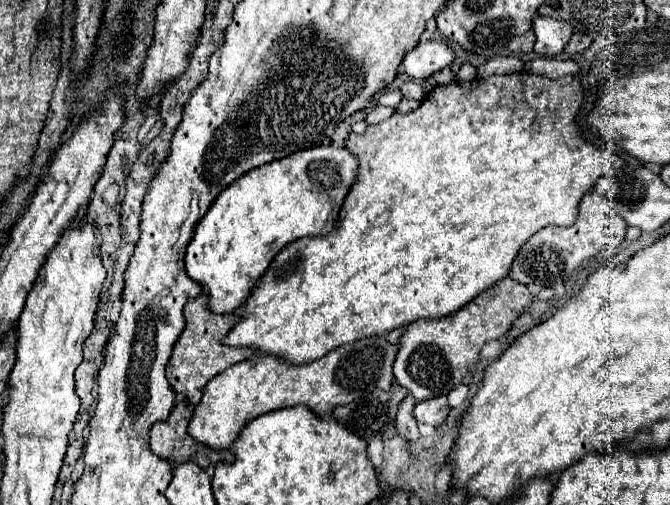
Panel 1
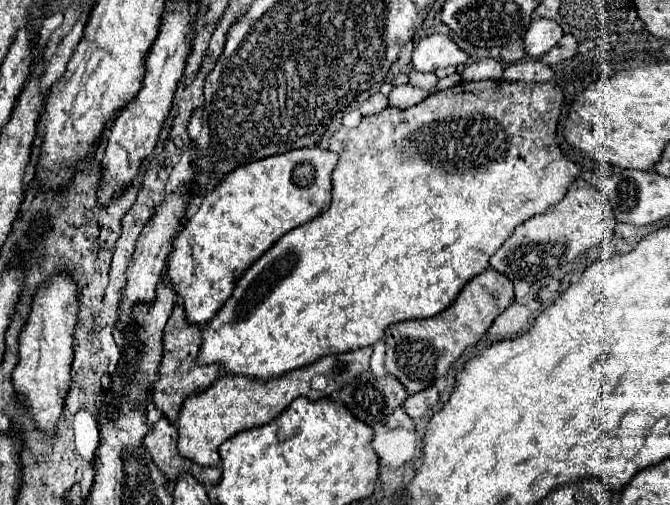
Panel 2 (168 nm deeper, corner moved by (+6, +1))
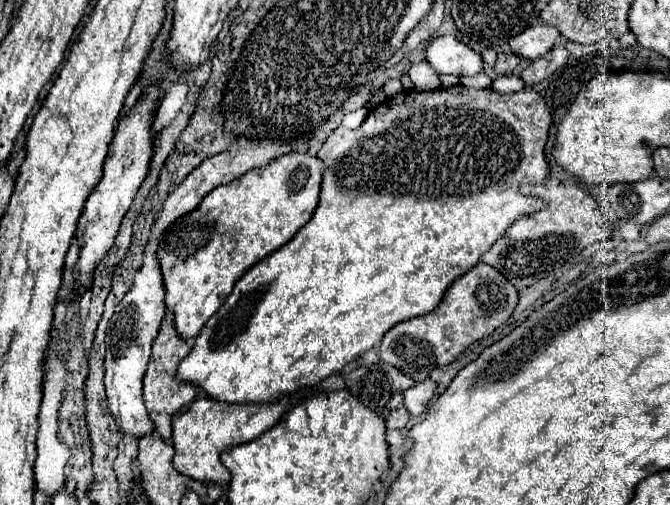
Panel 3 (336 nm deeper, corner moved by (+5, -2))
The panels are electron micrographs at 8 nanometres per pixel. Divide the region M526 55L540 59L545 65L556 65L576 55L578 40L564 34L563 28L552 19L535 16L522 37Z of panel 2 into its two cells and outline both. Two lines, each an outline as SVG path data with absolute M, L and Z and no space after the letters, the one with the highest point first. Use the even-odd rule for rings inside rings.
M533 17L527 32L522 37L526 55L540 59L557 45L563 35L563 28L556 21L544 17Z
M564 34L555 47L540 57L545 65L556 65L576 55L578 40L574 35Z

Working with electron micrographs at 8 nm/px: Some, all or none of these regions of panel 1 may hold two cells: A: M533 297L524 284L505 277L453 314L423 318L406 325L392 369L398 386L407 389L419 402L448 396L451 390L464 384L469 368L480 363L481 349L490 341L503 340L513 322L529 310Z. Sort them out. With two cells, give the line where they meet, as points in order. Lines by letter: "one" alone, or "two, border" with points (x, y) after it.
A: one

